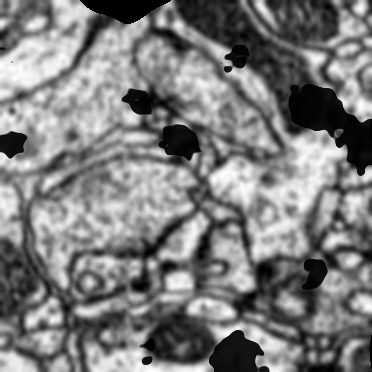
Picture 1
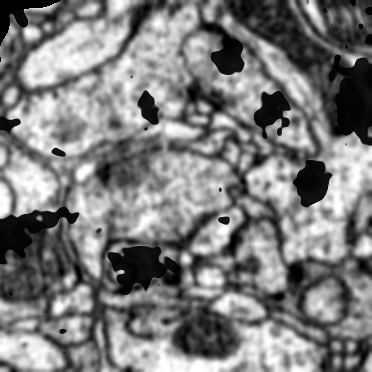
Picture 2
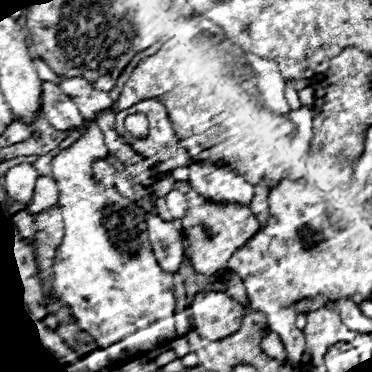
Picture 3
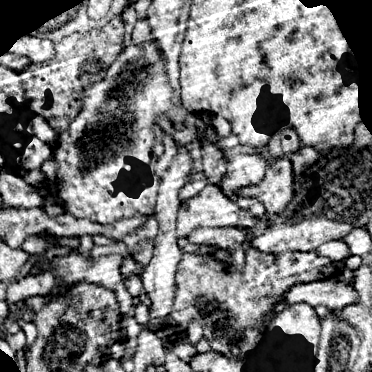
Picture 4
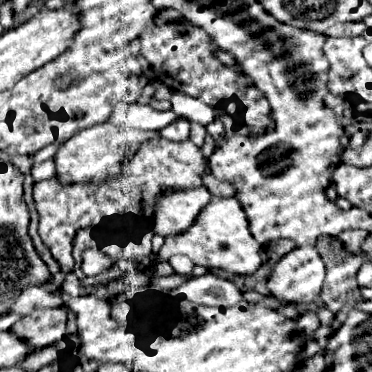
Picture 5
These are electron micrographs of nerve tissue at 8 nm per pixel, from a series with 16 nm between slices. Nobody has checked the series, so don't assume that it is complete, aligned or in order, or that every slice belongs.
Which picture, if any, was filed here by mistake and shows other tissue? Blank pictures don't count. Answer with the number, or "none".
4

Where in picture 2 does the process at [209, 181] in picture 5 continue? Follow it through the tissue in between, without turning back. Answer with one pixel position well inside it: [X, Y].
[256, 211]

